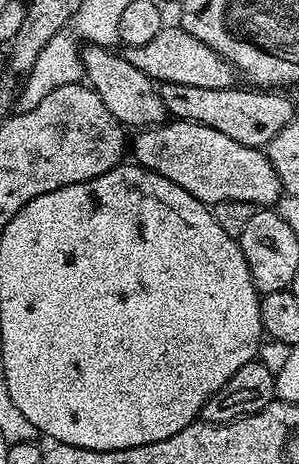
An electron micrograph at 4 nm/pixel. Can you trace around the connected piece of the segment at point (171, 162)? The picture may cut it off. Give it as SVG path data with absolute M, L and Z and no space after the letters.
M168 119L162 125L139 130L135 136L130 141L135 164L178 183L182 191L190 191L203 205L213 207L223 201L241 201L253 207L272 207L282 195L278 171L274 171L267 152L237 143L222 135L222 131L214 131L214 127Z

